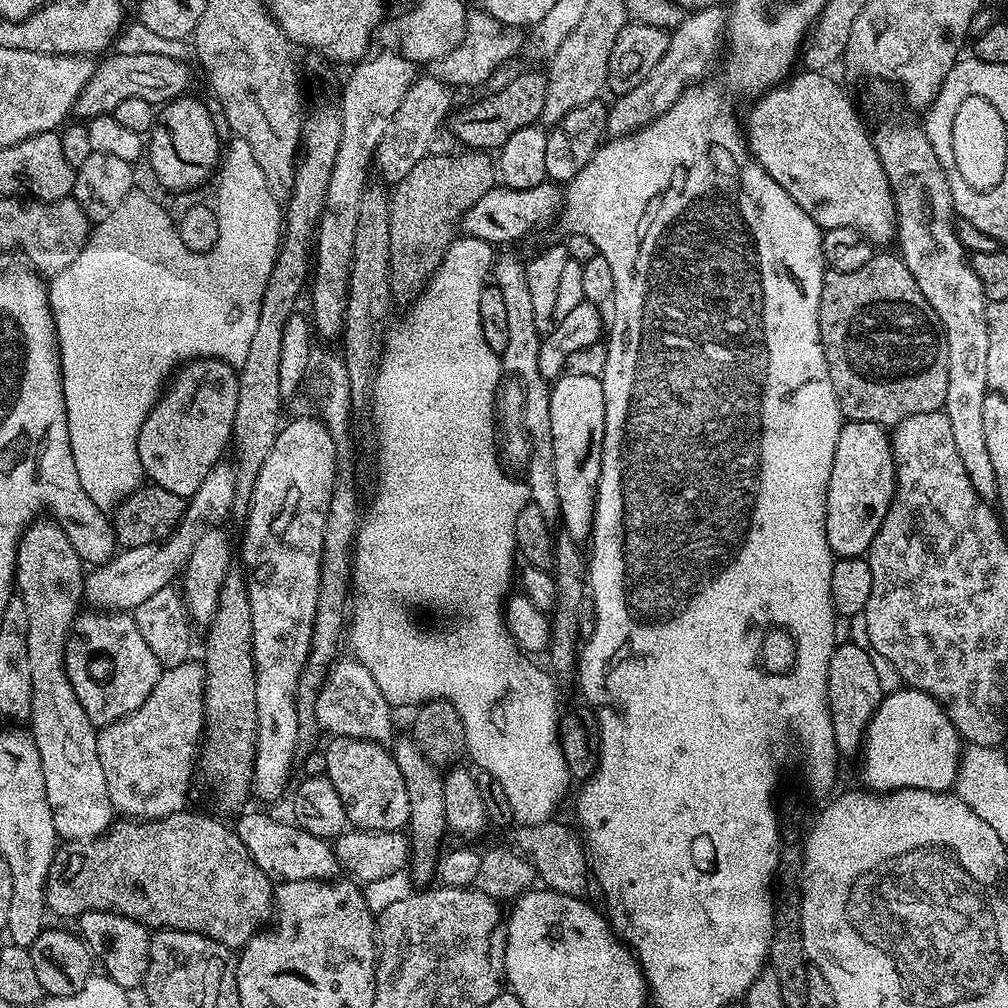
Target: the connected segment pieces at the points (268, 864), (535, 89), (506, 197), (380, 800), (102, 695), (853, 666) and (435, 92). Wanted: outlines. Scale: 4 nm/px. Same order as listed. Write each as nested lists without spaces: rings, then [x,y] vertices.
[[[247,812],[234,824],[234,830],[263,872],[274,876],[276,872],[275,879],[280,882],[331,880],[341,875],[342,869],[331,843],[320,840],[309,832],[301,832],[295,823],[279,824],[274,817],[267,816],[264,812]]]
[[[543,73],[513,75],[505,88],[495,89],[485,100],[469,106],[465,112],[456,116],[452,124],[452,132],[464,143],[468,150],[499,150],[514,134],[514,130],[522,130],[526,125],[540,120],[542,108],[546,100],[548,79]]]
[[[545,182],[530,190],[518,190],[500,184],[487,191],[475,203],[475,206],[461,220],[460,226],[465,235],[499,246],[499,244],[518,240],[522,236],[528,236],[535,228],[540,228],[551,220],[553,223],[561,207],[562,192],[555,183]]]
[[[337,736],[329,741],[323,749],[326,775],[334,790],[338,790],[342,806],[346,806],[349,825],[361,832],[394,832],[403,829],[410,818],[410,794],[406,790],[406,778],[402,778],[402,770],[398,770],[398,762],[391,751],[384,744],[375,744],[373,740],[359,740],[349,736]]]
[[[111,610],[92,614],[96,616],[84,615],[77,615],[72,621],[68,644],[64,647],[64,669],[90,722],[94,726],[113,724],[146,702],[162,669],[142,634],[138,634],[138,626],[131,615]]]
[[[837,643],[828,667],[828,716],[832,720],[836,750],[841,757],[852,756],[855,752],[857,755],[861,751],[868,724],[882,699],[872,652],[860,644]]]
[[[435,75],[417,77],[383,132],[376,155],[376,167],[389,184],[406,178],[410,170],[431,153],[430,144],[452,106],[453,89]]]

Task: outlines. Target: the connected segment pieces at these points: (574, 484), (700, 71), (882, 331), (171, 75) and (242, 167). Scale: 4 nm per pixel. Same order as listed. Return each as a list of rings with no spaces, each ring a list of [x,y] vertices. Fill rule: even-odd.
[[[564,374],[551,385],[549,394],[550,433],[553,434],[554,450],[554,482],[558,486],[558,506],[560,507],[559,523],[564,523],[563,531],[577,542],[584,542],[592,535],[592,523],[596,513],[596,491],[602,470],[602,454],[604,453],[604,431],[606,430],[606,398],[604,397],[604,382],[601,377],[587,376],[586,374]]]
[[[719,6],[702,8],[685,15],[682,23],[671,29],[666,54],[662,56],[658,66],[650,70],[646,82],[642,82],[642,86],[634,86],[630,94],[615,97],[611,101],[607,135],[612,138],[630,136],[671,110],[680,96],[705,79],[703,76],[720,52],[720,39],[724,34],[726,36],[726,12]]]
[[[880,250],[858,270],[825,271],[820,341],[845,421],[895,426],[914,414],[943,409],[948,385],[944,329],[899,255]]]
[[[111,53],[112,56],[99,62],[93,69],[90,82],[83,87],[73,108],[73,113],[79,119],[89,120],[94,117],[111,115],[118,104],[128,98],[143,98],[153,106],[163,105],[169,100],[177,99],[187,90],[190,82],[189,65],[162,54],[120,54]]]
[[[239,138],[227,141],[226,151],[223,153],[222,163],[218,168],[219,176],[220,185],[216,188],[216,201],[214,201],[218,218],[218,238],[211,250],[190,251],[182,242],[177,225],[167,216],[167,211],[142,190],[133,187],[132,192],[126,194],[126,198],[122,198],[122,203],[114,209],[114,214],[99,221],[91,229],[86,246],[78,254],[78,258],[74,258],[74,262],[70,262],[66,270],[51,277],[47,285],[48,305],[52,311],[52,327],[56,330],[60,380],[64,383],[64,409],[68,419],[68,441],[72,454],[138,454],[136,436],[140,433],[142,422],[150,414],[152,405],[160,399],[166,381],[173,375],[177,366],[207,358],[225,360],[230,367],[238,370],[242,362],[246,362],[246,354],[250,351],[250,341],[258,326],[258,314],[262,310],[266,282],[270,278],[276,254],[280,251],[282,243],[282,204],[270,190],[266,174],[262,174],[262,166],[258,166],[254,158],[254,150],[250,148],[250,142]]]

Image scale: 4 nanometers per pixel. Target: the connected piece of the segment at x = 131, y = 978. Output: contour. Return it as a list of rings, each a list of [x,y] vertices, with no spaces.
[[[87,912],[78,918],[79,935],[92,953],[95,963],[102,967],[103,975],[109,976],[118,986],[125,990],[139,989],[146,978],[146,970],[150,962],[149,929],[136,920],[126,918],[113,912]]]

